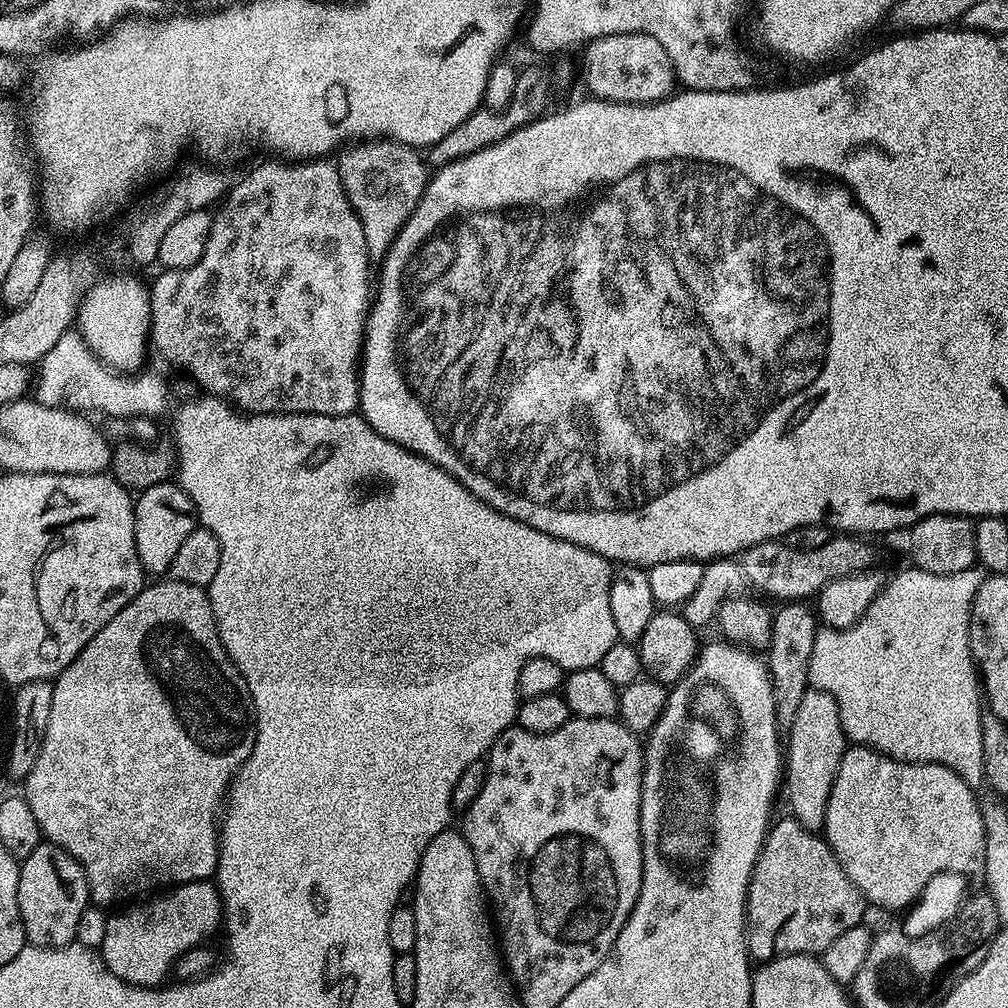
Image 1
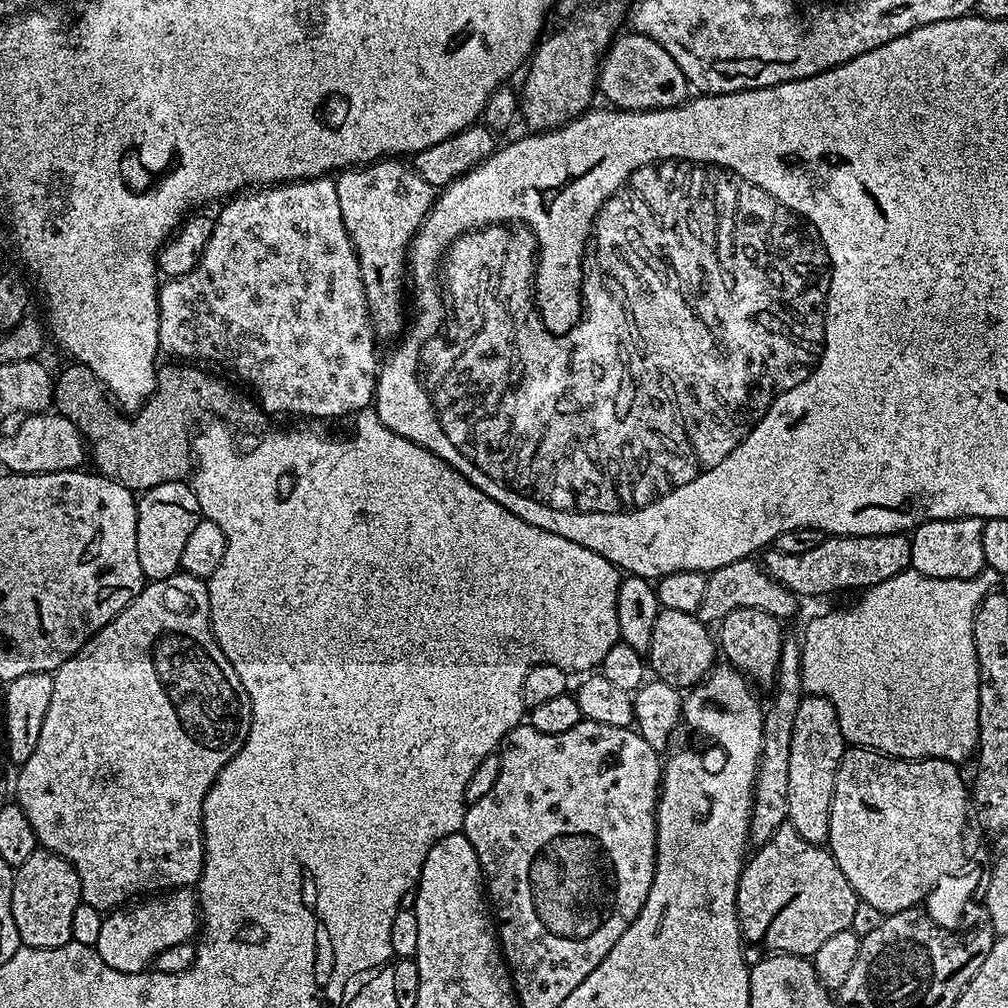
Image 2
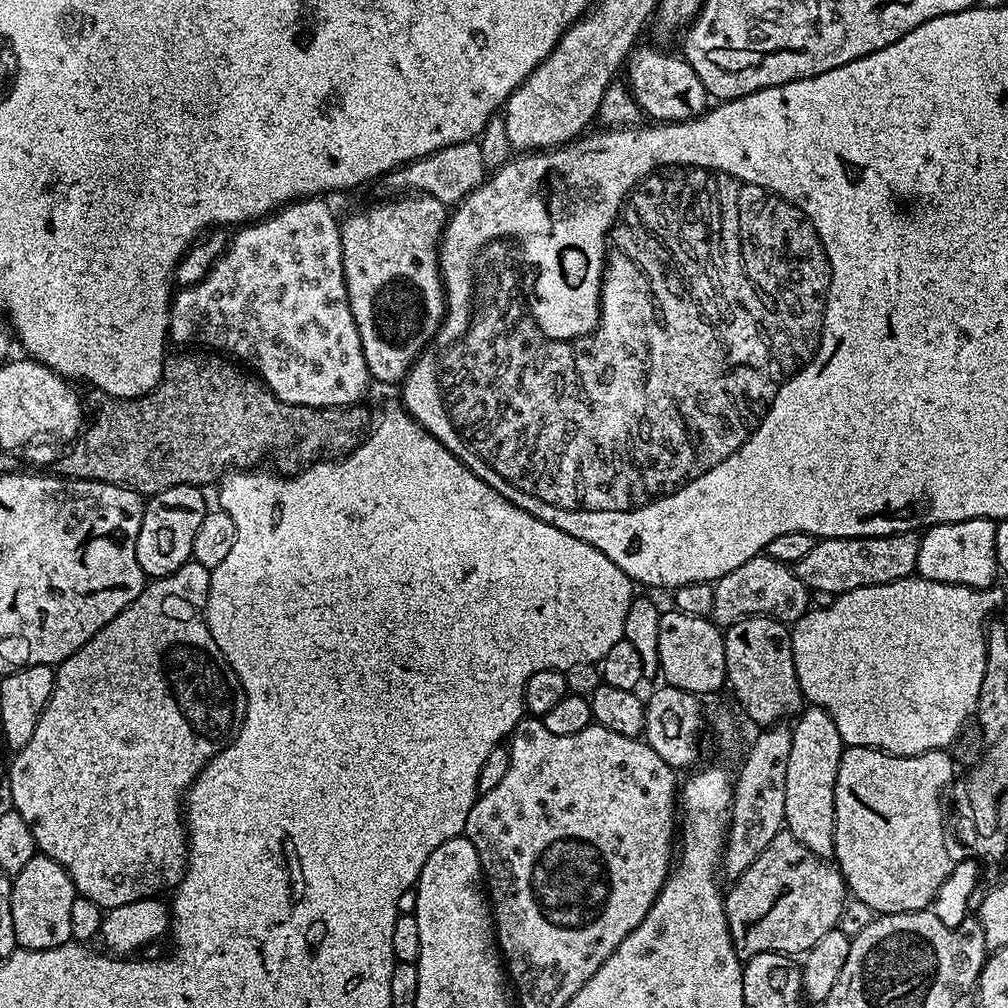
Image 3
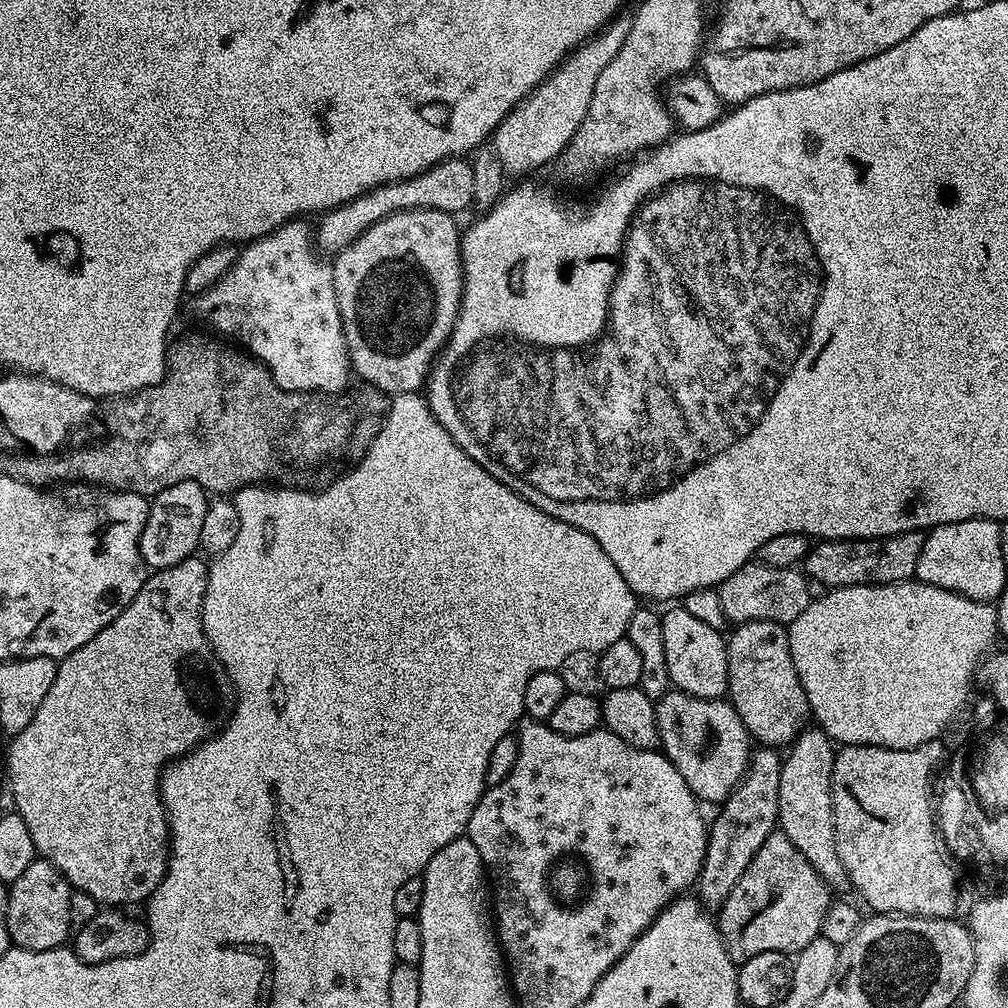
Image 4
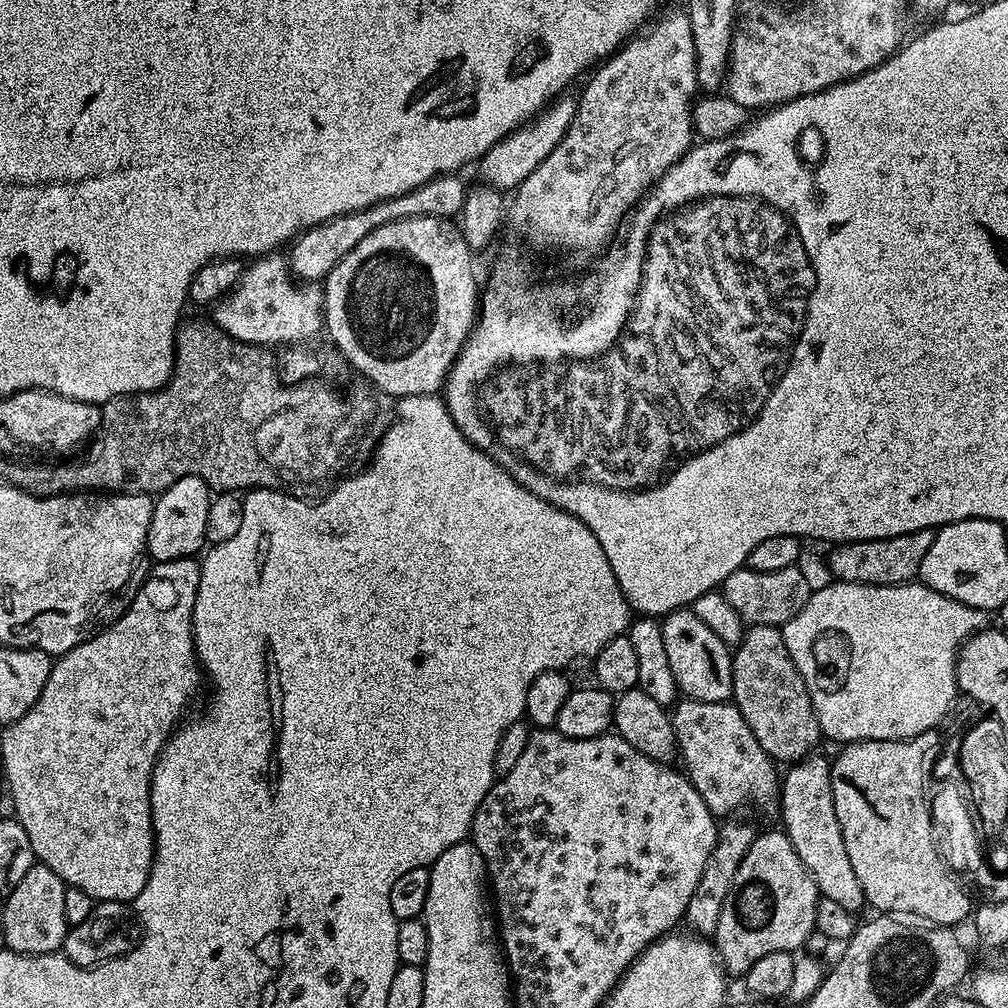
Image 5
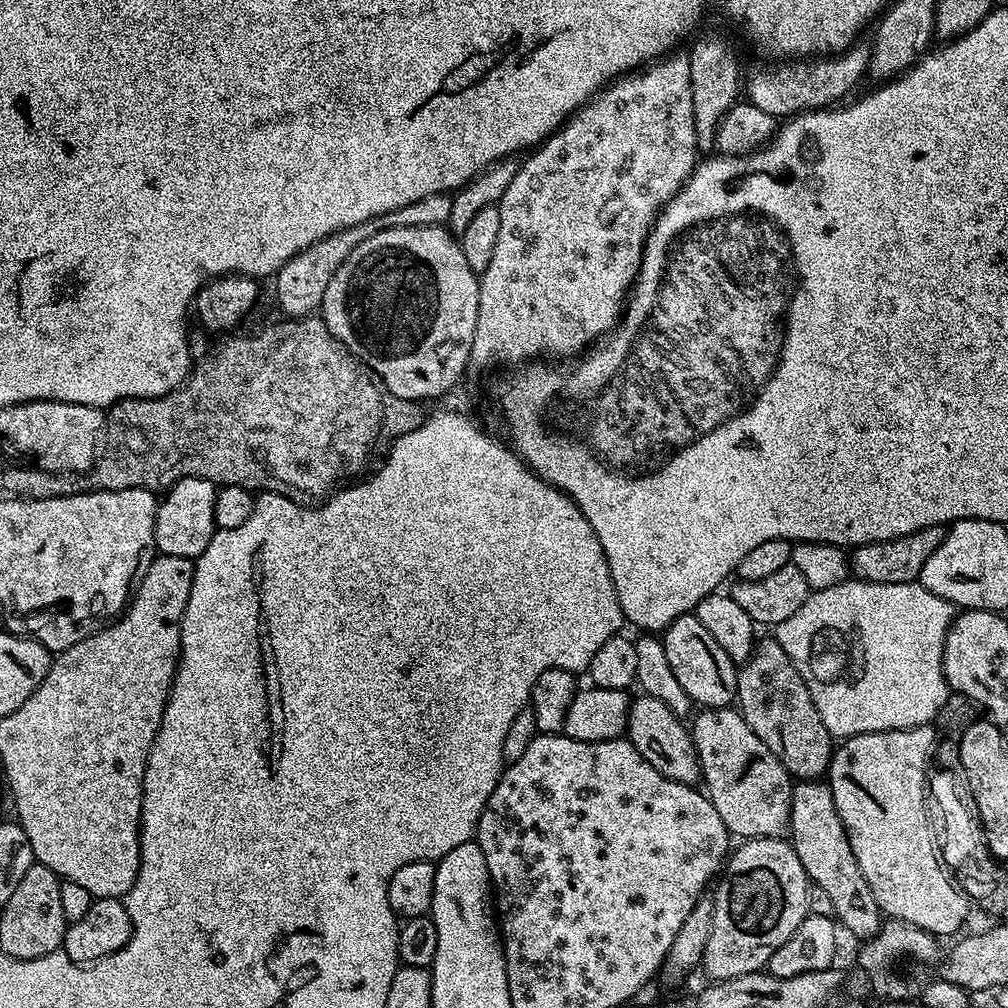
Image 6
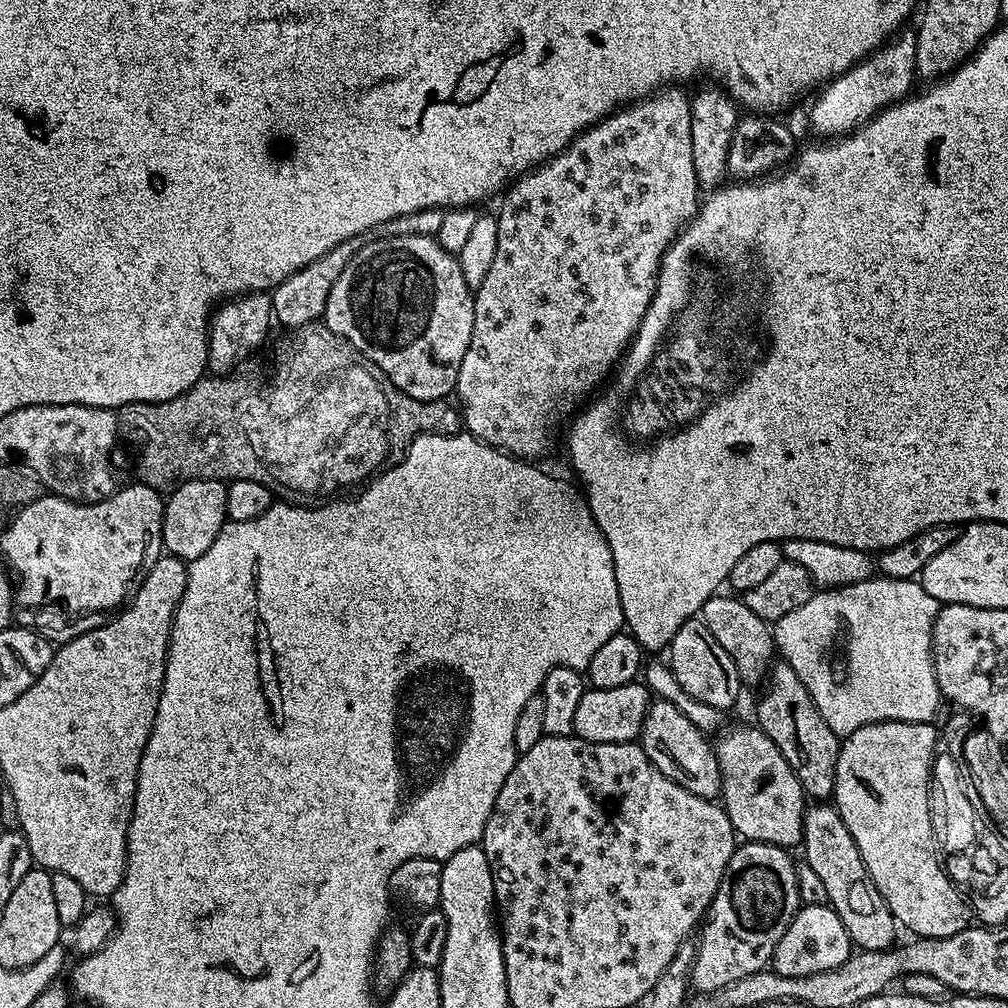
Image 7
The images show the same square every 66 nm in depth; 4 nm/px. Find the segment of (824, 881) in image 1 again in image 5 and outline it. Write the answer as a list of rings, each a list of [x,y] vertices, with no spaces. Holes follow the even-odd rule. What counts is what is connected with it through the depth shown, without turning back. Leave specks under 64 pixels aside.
[[[776,830],[776,832],[761,831],[757,835],[755,842],[750,846],[750,850],[746,850],[746,858],[742,858],[742,864],[738,866],[738,874],[734,874],[734,882],[730,886],[730,894],[726,894],[726,902],[722,902],[722,914],[718,918],[718,926],[714,937],[714,947],[717,956],[720,958],[720,963],[724,965],[729,973],[737,972],[737,974],[743,974],[750,970],[750,966],[754,966],[754,962],[758,962],[758,958],[766,958],[766,954],[774,954],[775,952],[795,953],[800,950],[796,948],[802,947],[807,942],[808,935],[813,935],[816,926],[817,899],[816,884],[806,870],[806,866],[802,866],[802,858],[798,858],[798,854],[793,850],[788,835],[782,830]]]

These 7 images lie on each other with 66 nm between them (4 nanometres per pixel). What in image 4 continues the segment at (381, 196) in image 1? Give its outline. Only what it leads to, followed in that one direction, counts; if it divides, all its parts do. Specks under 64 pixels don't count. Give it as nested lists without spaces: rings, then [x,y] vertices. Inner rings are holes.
[[[415,208],[405,212],[392,212],[382,222],[370,226],[350,246],[346,246],[341,252],[335,253],[331,261],[334,274],[334,290],[338,298],[338,310],[342,318],[342,330],[348,347],[348,357],[352,360],[352,372],[360,375],[365,385],[377,388],[385,394],[399,394],[401,392],[414,392],[425,387],[428,374],[440,349],[448,342],[448,336],[456,325],[456,319],[460,313],[460,299],[464,293],[464,269],[460,259],[461,229],[456,229],[457,217],[450,212],[442,210],[430,210],[429,208]]]

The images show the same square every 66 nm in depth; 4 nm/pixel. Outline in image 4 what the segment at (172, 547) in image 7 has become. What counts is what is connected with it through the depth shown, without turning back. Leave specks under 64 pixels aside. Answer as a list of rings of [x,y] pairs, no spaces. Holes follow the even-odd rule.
[[[196,480],[178,482],[151,497],[146,526],[140,535],[140,556],[149,569],[174,566],[199,549],[202,522],[209,503],[209,493]]]

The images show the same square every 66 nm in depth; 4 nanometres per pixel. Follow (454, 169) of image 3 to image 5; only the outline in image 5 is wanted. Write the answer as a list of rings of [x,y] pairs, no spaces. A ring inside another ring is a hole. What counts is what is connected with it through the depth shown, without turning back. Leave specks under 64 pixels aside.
[[[456,174],[436,176],[430,182],[418,186],[406,194],[371,204],[357,212],[347,212],[341,216],[335,216],[326,222],[316,224],[313,228],[308,228],[290,244],[290,249],[292,248],[290,267],[293,277],[300,282],[323,281],[324,277],[330,274],[330,270],[334,270],[334,266],[342,257],[350,254],[350,250],[354,250],[354,246],[358,246],[358,242],[362,242],[362,238],[366,238],[366,234],[374,234],[374,230],[378,230],[378,226],[386,226],[390,222],[398,222],[406,218],[452,220],[459,217],[469,193],[469,189],[464,188],[460,178]]]

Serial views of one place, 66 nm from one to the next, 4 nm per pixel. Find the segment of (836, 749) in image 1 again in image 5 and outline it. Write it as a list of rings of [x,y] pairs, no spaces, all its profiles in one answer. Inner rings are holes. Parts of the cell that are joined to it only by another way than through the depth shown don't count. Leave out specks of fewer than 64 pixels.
[[[820,755],[797,760],[783,773],[778,817],[784,823],[782,831],[790,838],[793,850],[802,858],[802,866],[812,876],[817,893],[838,902],[842,910],[856,914],[866,904],[862,882],[858,882],[858,874],[854,874],[854,866],[850,866],[850,857],[846,855],[846,842],[842,842],[842,826],[838,826],[834,810],[830,760]]]

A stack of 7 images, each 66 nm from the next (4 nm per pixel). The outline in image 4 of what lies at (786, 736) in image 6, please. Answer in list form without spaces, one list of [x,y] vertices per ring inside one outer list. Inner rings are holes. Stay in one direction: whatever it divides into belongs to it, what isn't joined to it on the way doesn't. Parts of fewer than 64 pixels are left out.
[[[751,620],[735,625],[731,630],[733,632],[726,636],[727,699],[734,706],[738,718],[742,718],[749,737],[757,745],[783,749],[791,745],[810,724],[806,690],[802,690],[802,682],[790,654],[788,629],[778,622]]]

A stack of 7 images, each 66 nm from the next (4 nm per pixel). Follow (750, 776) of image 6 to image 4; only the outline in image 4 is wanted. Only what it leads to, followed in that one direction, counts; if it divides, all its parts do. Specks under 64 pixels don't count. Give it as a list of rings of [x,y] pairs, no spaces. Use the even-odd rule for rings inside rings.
[[[669,690],[660,700],[655,701],[655,706],[656,729],[660,735],[659,747],[664,755],[676,767],[678,774],[686,778],[686,786],[690,786],[697,801],[709,800],[713,806],[719,805],[740,783],[754,747],[742,718],[738,718],[734,706],[727,699],[707,700],[679,690]]]

